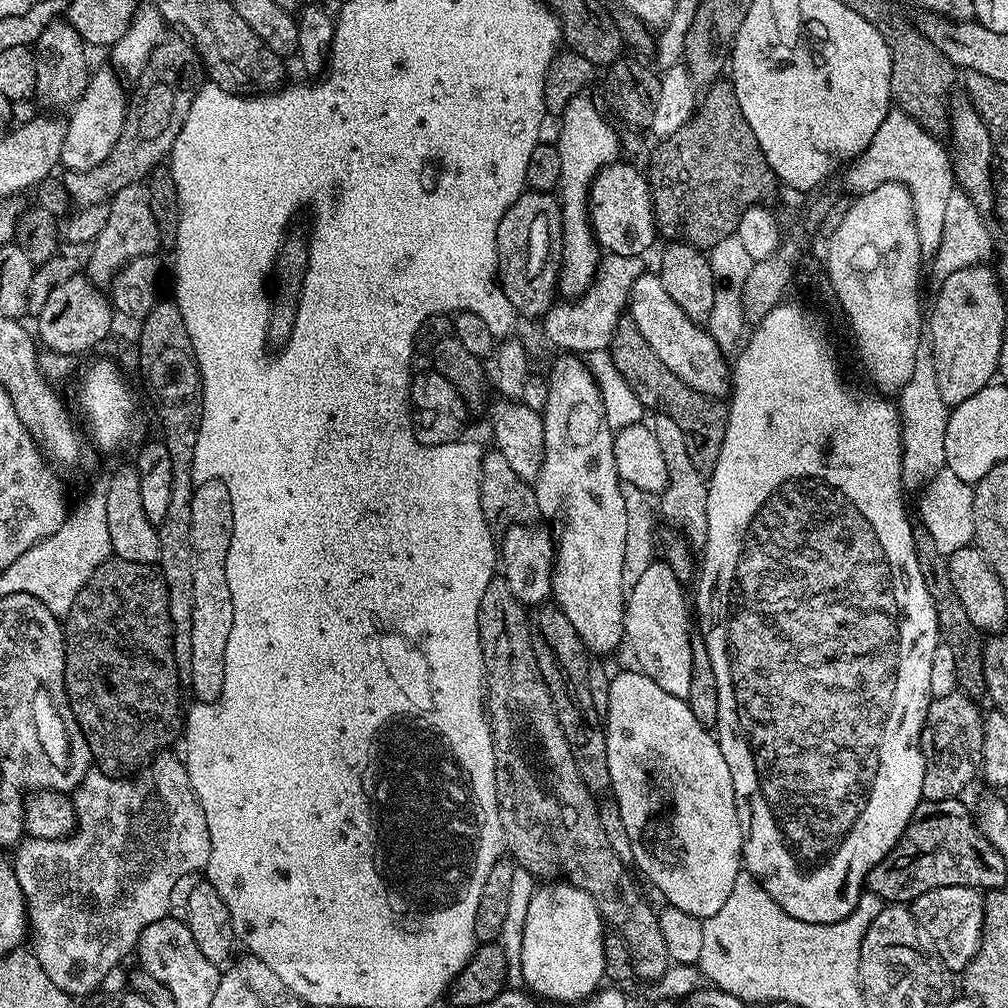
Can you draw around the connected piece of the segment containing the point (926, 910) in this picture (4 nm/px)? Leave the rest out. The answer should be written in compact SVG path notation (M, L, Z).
M943 886L929 890L911 902L910 911L927 943L949 972L963 973L964 967L978 954L984 937L984 896L975 888Z

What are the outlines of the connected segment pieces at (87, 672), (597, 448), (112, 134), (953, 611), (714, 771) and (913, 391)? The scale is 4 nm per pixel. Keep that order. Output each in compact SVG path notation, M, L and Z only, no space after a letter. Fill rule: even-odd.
M109 558L105 560L104 563L97 566L92 577L82 586L78 598L74 598L74 606L70 606L70 610L68 611L66 619L63 621L62 627L64 629L64 692L68 696L68 705L72 707L74 718L78 722L78 726L82 730L86 742L90 746L93 761L100 763L101 760L101 762L104 763L101 764L103 771L109 774L127 774L128 771L132 769L132 764L140 764L140 756L148 756L148 752L152 752L152 748L156 748L156 744L164 744L164 740L167 740L170 745L175 745L182 732L182 708L180 712L180 680L182 680L182 674L176 665L174 649L169 647L168 612L164 612L164 588L160 588L160 580L156 580L155 574L153 572L148 572L148 568L136 568L136 564L128 564L119 558Z
M568 358L572 360L560 360L552 368L552 377L548 380L548 397L544 400L544 412L542 411L542 423L544 425L544 461L540 467L540 473L537 474L534 481L536 489L536 501L542 506L548 504L552 508L564 508L564 512L568 515L568 525L564 528L564 533L558 536L558 543L554 548L554 567L552 570L552 590L551 595L554 597L555 607L561 608L566 614L566 618L570 618L570 626L574 626L574 630L580 635L580 640L585 648L592 654L604 654L600 652L612 652L625 639L624 635L624 602L626 599L626 587L623 582L623 554L626 547L627 534L627 512L626 502L622 494L621 478L616 469L614 462L614 442L613 431L610 429L607 416L604 415L604 403L602 402L602 394L600 387L597 386L592 371L588 369L587 363L580 358Z
M100 68L91 73L82 98L71 109L64 129L64 149L60 155L60 164L68 172L89 172L97 168L114 150L114 142L122 134L124 117L128 115L128 104L124 100L124 88L120 85L121 77L108 68Z
M923 530L913 531L914 546L918 554L918 570L922 570L922 582L926 582L926 590L930 593L930 602L934 602L934 614L938 618L940 639L950 651L954 653L954 666L956 667L956 683L959 691L973 698L983 697L986 693L986 677L983 673L983 650L985 641L982 634L970 622L966 615L966 606L958 599L954 591L954 582L950 579L950 566L947 555L939 552L934 544L934 539Z
M631 670L632 672L615 673L610 686L610 702L606 717L606 758L610 766L612 786L611 795L614 797L618 810L622 814L622 826L626 826L628 841L632 847L632 859L635 867L644 871L644 876L665 896L667 903L678 910L686 910L699 920L709 920L718 910L722 910L726 898L730 897L730 890L734 890L734 878L742 871L742 853L744 851L744 835L740 829L740 811L736 808L734 798L734 782L730 778L730 766L726 766L726 758L722 758L720 741L704 725L694 718L687 700L674 698L674 694L666 694L658 682L654 682L645 672Z
M909 382L898 393L898 411L900 478L905 489L920 490L946 466L946 422L950 408L942 402L935 390L928 389L927 392L926 389L919 388L916 382Z

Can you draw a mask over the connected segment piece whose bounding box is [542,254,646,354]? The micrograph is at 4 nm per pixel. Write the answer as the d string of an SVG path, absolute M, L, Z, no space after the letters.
M638 256L603 257L598 268L598 275L594 283L573 304L553 303L544 313L542 323L544 332L560 348L569 348L572 354L587 354L594 350L608 348L616 335L617 328L621 327L620 315L626 312L632 287L638 277L645 275L645 261Z

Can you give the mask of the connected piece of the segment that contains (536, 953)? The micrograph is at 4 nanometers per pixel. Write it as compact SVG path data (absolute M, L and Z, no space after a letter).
M552 882L541 883L544 885L533 891L526 910L526 922L520 935L520 972L528 983L527 991L537 997L545 996L548 1000L587 998L605 979L604 918L586 890L567 882L548 883Z

